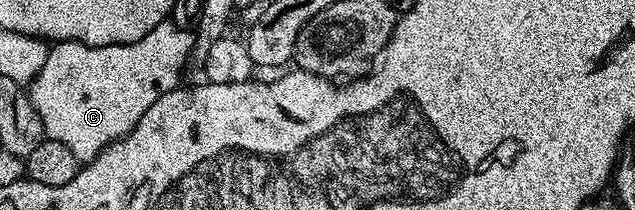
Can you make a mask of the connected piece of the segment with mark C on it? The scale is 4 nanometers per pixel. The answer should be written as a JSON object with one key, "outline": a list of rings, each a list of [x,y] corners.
{"outline":[[[171,19],[159,23],[159,27],[155,27],[155,31],[143,35],[143,39],[139,39],[135,43],[127,43],[126,45],[88,45],[87,43],[79,43],[78,41],[59,41],[49,45],[47,63],[43,63],[43,71],[39,71],[36,79],[29,82],[27,92],[31,103],[35,107],[35,111],[39,115],[39,119],[43,123],[46,138],[51,141],[63,143],[63,147],[69,148],[71,155],[75,155],[75,159],[79,163],[88,163],[94,161],[101,154],[101,151],[112,143],[112,141],[120,141],[121,138],[126,137],[137,126],[139,119],[143,119],[147,107],[151,107],[151,103],[155,103],[155,99],[159,99],[167,91],[178,88],[179,82],[182,80],[182,78],[180,79],[181,72],[184,71],[185,64],[189,61],[189,56],[194,56],[194,53],[194,34],[188,29],[179,27]]]}

